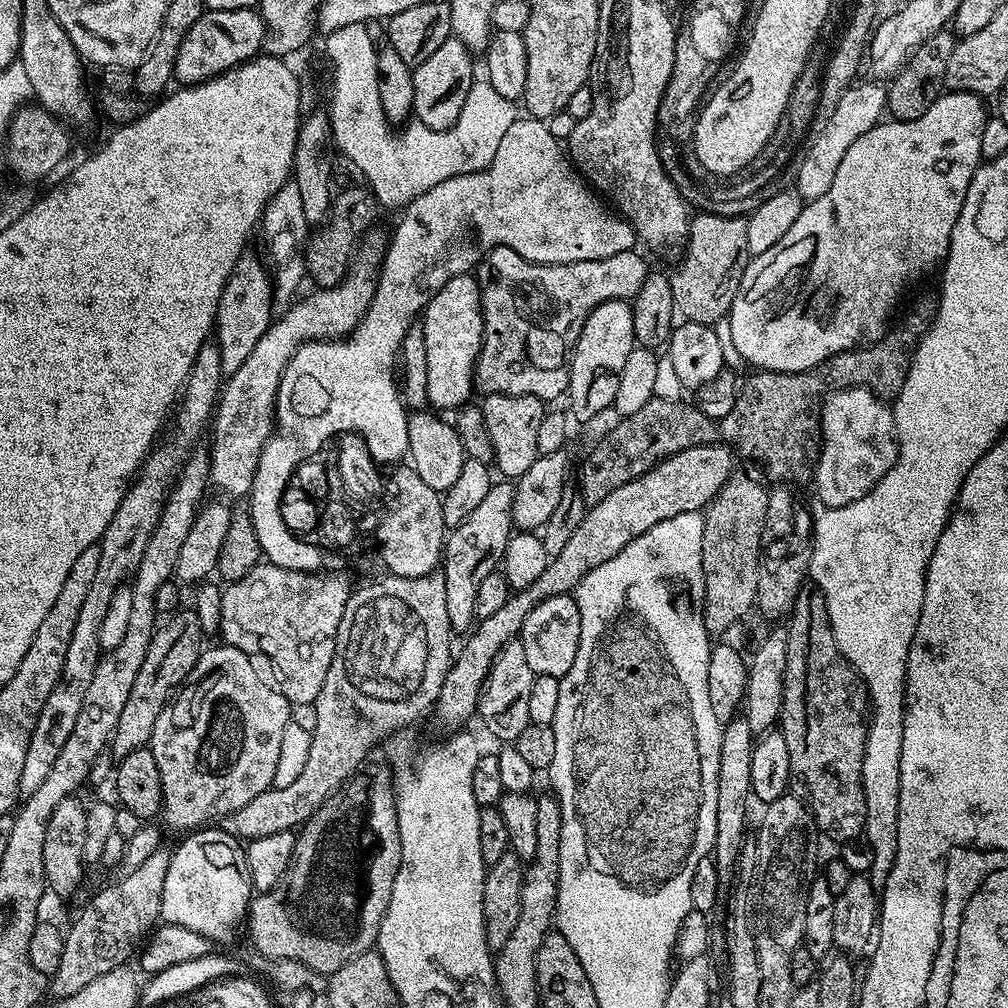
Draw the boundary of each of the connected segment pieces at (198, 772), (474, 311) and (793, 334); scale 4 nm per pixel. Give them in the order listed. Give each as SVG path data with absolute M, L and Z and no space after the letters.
M208 646L201 651L194 670L190 670L188 677L184 679L183 684L173 695L170 706L164 708L162 714L158 714L158 722L154 722L154 734L150 741L150 747L154 754L154 762L158 762L158 774L162 774L162 802L164 803L162 820L165 825L168 823L174 831L180 832L179 834L185 833L187 830L199 830L209 822L219 821L232 812L242 810L242 806L246 806L246 802L258 798L267 788L273 787L272 779L274 778L274 769L278 766L278 754L282 754L282 734L286 730L286 726L293 723L294 720L294 716L292 716L293 705L289 704L279 687L272 685L271 688L260 677L259 670L252 665L254 663L252 656L229 646L219 647Z
M475 275L455 276L430 298L422 313L426 334L426 367L429 405L433 409L464 407L473 399L476 360L484 337L484 315L480 301L480 283Z
M945 91L922 114L922 118L913 120L893 120L875 124L850 150L838 165L838 174L834 174L834 182L830 182L830 190L822 194L822 198L807 201L801 207L798 218L794 218L794 226L782 234L782 238L766 254L758 254L751 257L742 274L742 282L736 291L736 297L732 303L732 311L726 317L728 324L727 339L732 340L745 365L765 372L810 372L819 369L832 356L839 352L848 352L851 348L873 344L875 340L881 340L889 331L888 318L892 314L892 307L896 304L896 298L903 290L911 277L918 277L922 272L928 271L947 257L950 238L954 230L954 222L958 222L958 214L962 210L962 202L966 198L966 190L970 186L973 174L982 163L982 130L990 119L989 113L984 113L985 101L975 92L949 92Z

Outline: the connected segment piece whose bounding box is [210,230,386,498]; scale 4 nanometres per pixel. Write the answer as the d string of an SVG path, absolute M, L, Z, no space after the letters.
M377 230L364 233L348 269L347 276L332 288L312 290L305 300L297 299L284 317L273 319L271 326L258 338L258 346L222 385L216 411L210 421L212 452L210 480L228 496L247 497L252 490L258 458L270 438L276 418L276 395L282 374L290 358L311 340L339 340L357 328L372 305L378 273L386 251L386 236Z

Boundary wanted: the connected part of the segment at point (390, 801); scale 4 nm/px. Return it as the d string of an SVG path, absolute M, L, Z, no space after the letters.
M387 771L372 772L369 776L357 774L330 797L306 821L296 836L292 864L284 877L269 892L253 895L248 906L246 928L252 944L272 962L292 959L306 966L312 974L321 972L331 977L346 962L369 951L378 938L386 906L390 906L390 890L402 862L402 838L398 834L396 789Z

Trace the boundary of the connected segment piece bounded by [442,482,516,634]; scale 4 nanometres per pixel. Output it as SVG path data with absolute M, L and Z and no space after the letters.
M493 483L490 494L486 494L486 499L466 517L466 522L447 533L442 553L442 575L446 582L446 615L450 618L453 633L467 633L477 623L474 597L486 574L501 567L508 540L514 535L512 503L515 493L511 483Z

